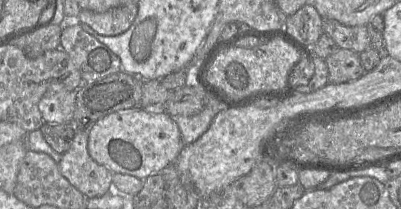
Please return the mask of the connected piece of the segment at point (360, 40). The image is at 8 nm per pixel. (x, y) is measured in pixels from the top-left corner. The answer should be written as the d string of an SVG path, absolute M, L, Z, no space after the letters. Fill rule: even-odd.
M323 19L323 33L329 35L339 48L358 54L371 47L371 37L366 25L346 26L336 20Z

